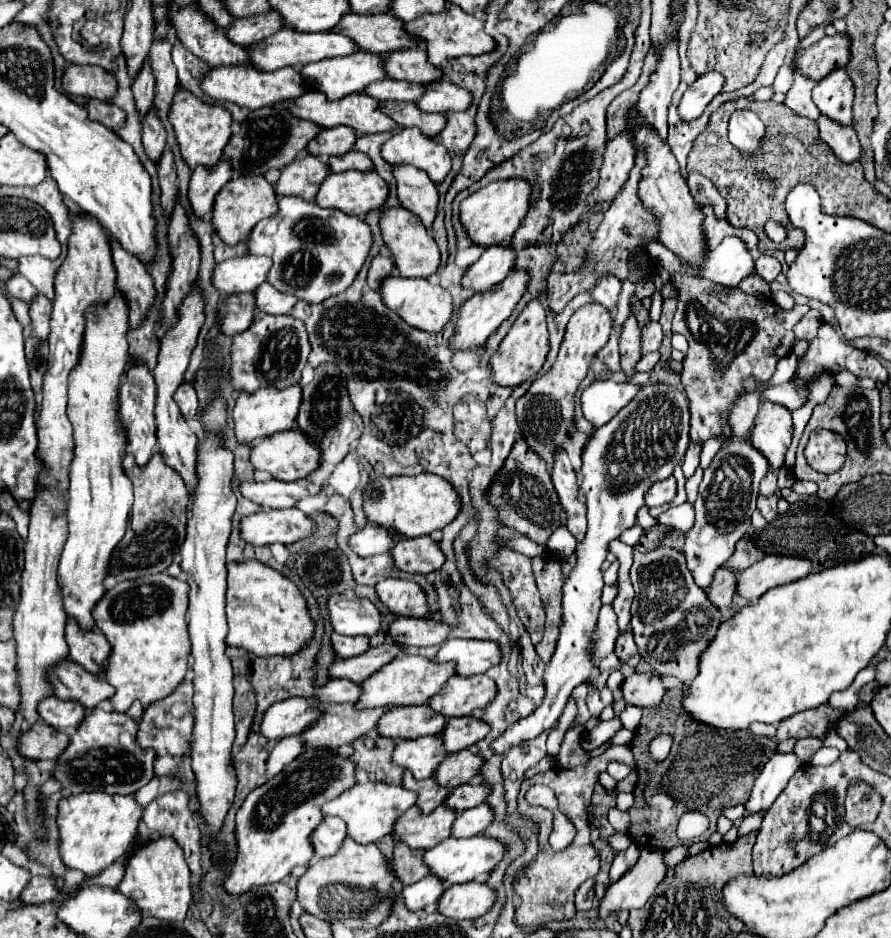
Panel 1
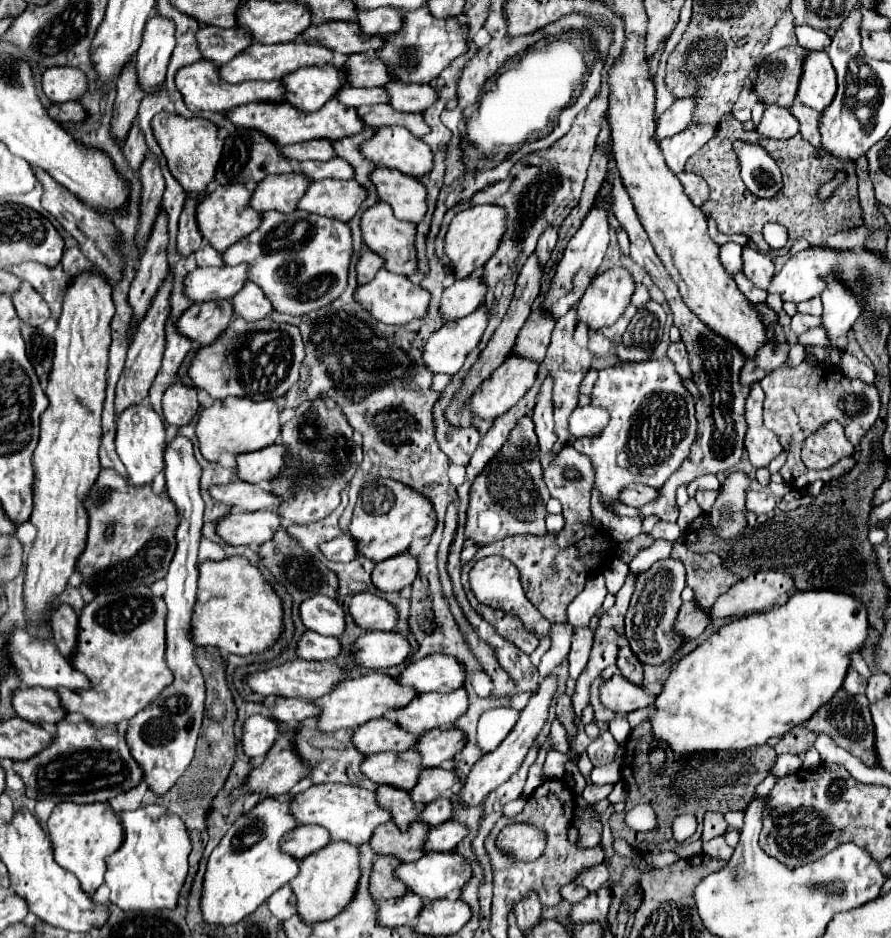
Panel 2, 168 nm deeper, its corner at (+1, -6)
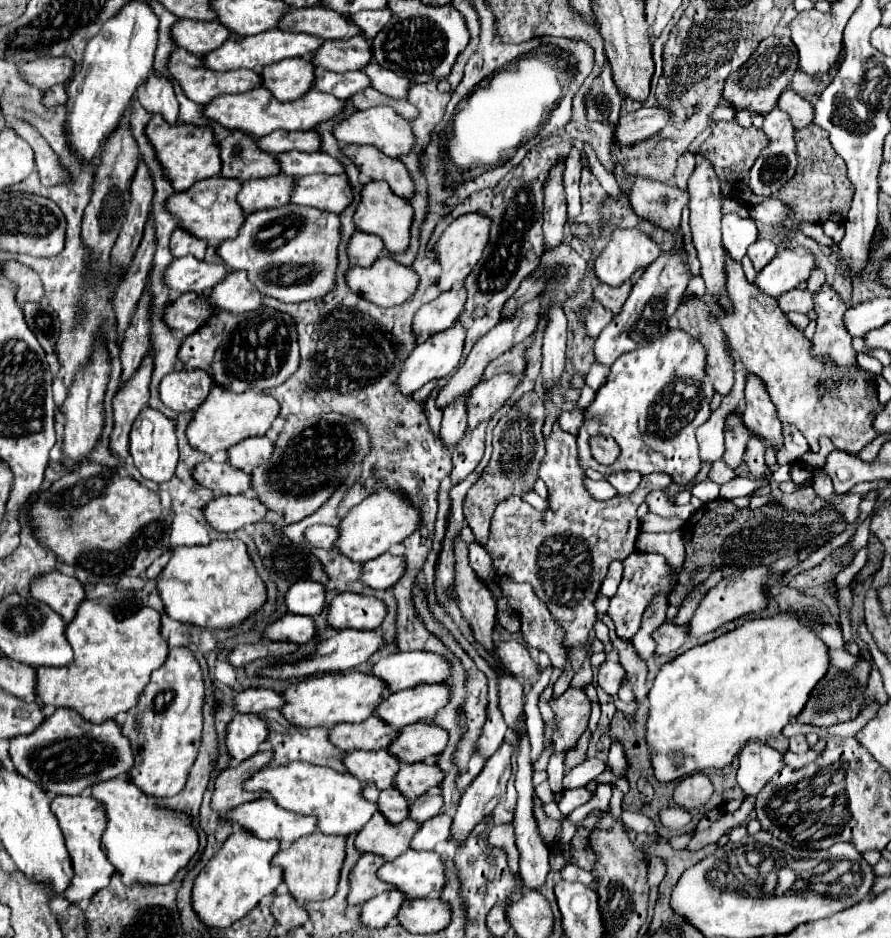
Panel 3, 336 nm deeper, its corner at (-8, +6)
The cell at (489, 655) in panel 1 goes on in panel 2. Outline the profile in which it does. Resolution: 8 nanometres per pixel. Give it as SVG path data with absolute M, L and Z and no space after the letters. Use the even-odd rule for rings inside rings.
M433 653L423 659L417 659L407 665L407 669L399 675L403 685L413 687L417 693L441 691L449 693L463 687L467 679L465 665L457 661L457 657L447 653Z

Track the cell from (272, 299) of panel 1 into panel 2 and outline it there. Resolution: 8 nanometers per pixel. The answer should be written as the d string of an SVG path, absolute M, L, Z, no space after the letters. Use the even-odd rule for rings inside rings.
M251 281L231 299L231 303L235 315L243 317L245 321L265 319L273 313L273 305L269 305L269 299L265 297L265 293L261 293L261 287Z

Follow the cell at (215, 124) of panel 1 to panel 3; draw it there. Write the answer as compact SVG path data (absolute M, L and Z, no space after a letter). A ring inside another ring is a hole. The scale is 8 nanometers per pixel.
M152 117L146 125L146 137L154 147L156 159L162 165L164 175L168 177L174 191L186 191L196 181L214 177L220 173L218 145L214 143L210 127L192 127L192 125L166 125L162 117Z

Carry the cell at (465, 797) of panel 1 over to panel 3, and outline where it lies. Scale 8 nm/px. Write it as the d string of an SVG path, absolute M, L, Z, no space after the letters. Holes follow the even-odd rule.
M426 793L410 803L410 819L424 823L426 819L438 815L440 807L442 807L442 797L436 793Z

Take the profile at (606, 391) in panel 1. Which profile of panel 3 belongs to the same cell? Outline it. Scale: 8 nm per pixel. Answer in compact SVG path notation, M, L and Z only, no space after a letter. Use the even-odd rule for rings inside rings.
M582 409L564 411L564 413L560 413L560 417L558 417L558 427L560 427L562 431L566 431L566 433L576 435L578 429L580 429L580 425L582 425L582 421L584 421L584 411L582 411Z

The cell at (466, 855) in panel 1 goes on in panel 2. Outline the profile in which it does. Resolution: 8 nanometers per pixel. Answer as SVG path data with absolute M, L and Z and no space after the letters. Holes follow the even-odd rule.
M445 851L445 853L429 853L423 855L419 861L413 863L403 863L397 867L395 877L403 881L413 893L421 895L425 901L433 899L458 899L461 895L463 885L471 879L473 869L467 863L467 859L455 851Z

